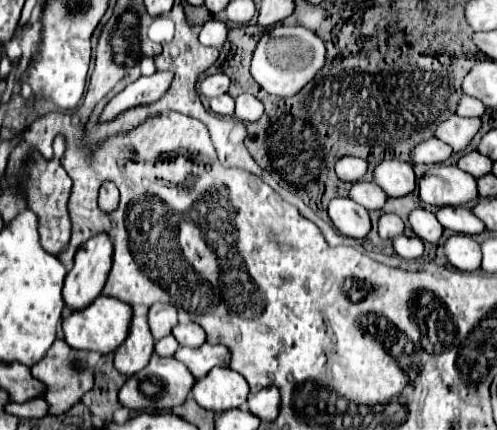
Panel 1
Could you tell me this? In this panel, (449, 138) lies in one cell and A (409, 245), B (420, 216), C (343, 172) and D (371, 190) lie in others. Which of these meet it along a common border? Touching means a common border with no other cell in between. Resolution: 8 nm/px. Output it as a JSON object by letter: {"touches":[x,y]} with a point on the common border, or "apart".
{"A":"apart","B":"apart","C":"apart","D":"apart"}

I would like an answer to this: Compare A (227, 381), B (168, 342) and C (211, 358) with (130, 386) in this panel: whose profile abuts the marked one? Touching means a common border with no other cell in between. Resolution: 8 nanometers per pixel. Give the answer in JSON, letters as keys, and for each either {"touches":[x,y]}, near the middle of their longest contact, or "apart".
{"A":{"touches":[193,387]},"B":{"touches":[163,356]},"C":{"touches":[186,367]}}

